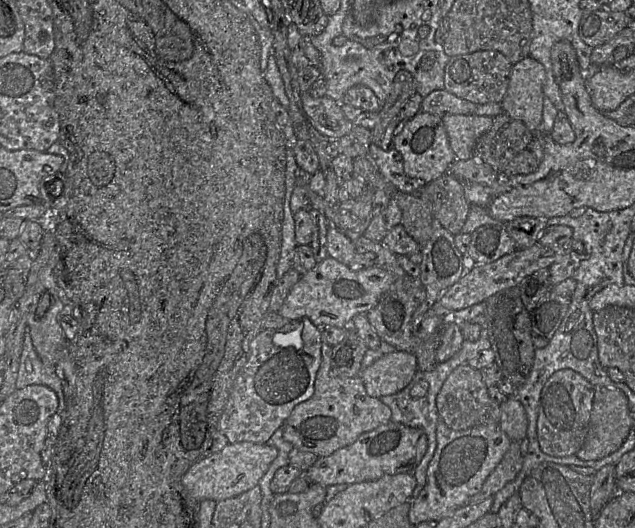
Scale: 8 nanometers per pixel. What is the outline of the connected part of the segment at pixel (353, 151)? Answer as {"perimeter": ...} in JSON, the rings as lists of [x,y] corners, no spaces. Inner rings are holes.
{"perimeter":[[[354,126],[345,136],[328,139],[327,154],[331,159],[340,154],[352,159],[367,156],[370,143],[371,130],[362,126]]]}

